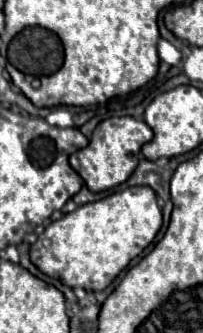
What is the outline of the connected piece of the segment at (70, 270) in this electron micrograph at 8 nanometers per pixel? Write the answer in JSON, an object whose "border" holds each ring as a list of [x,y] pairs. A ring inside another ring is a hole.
{"border":[[[144,185],[128,187],[100,201],[86,203],[46,227],[30,247],[30,261],[42,273],[54,275],[72,289],[82,287],[86,291],[102,291],[154,241],[160,227],[162,211],[156,203],[156,193]]]}

